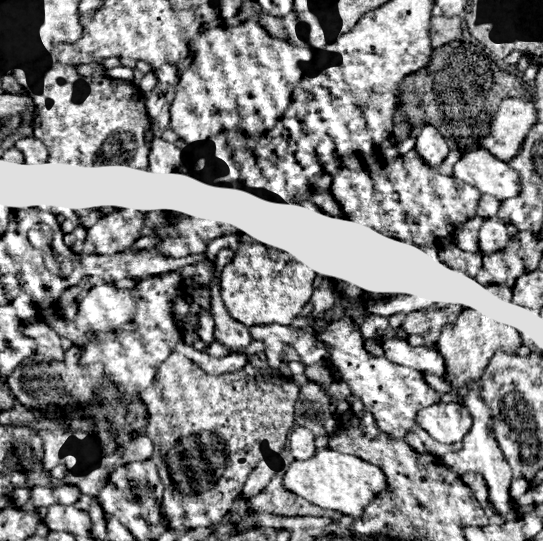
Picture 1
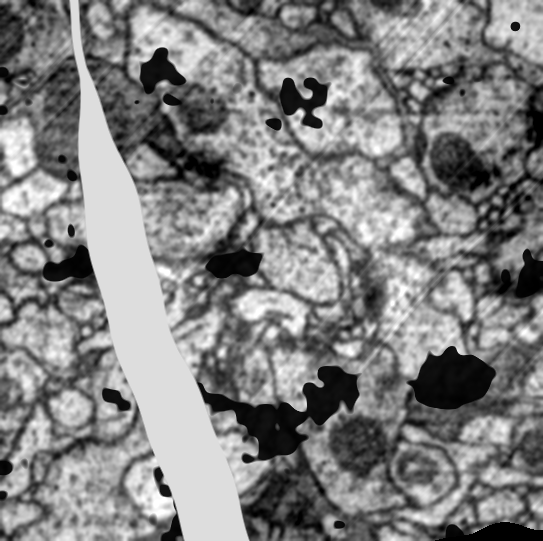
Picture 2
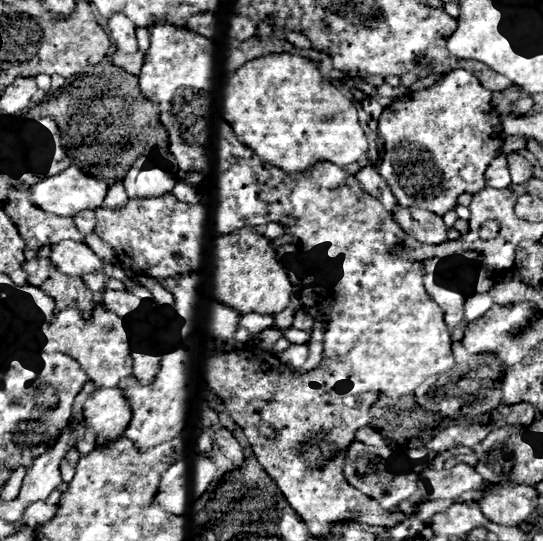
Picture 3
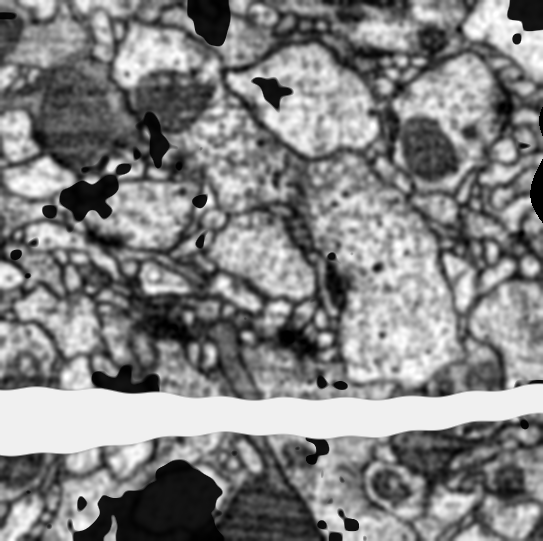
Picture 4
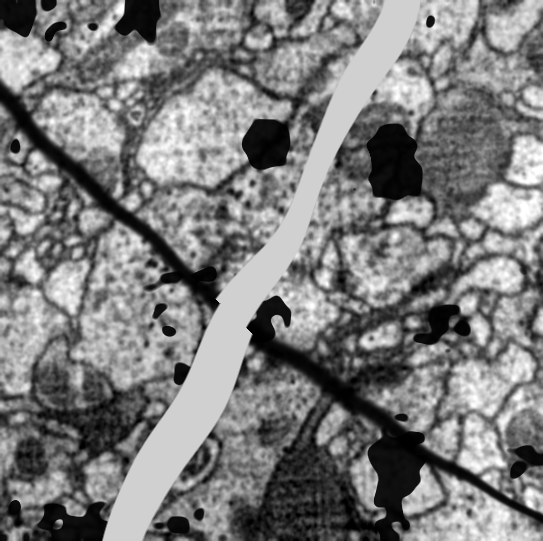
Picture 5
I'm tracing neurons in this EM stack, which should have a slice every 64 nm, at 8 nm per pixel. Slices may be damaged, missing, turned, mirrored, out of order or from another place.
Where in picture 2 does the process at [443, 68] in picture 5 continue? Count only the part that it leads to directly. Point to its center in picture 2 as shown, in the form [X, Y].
[97, 16]

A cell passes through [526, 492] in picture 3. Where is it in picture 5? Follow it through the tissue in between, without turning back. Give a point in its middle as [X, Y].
[54, 481]

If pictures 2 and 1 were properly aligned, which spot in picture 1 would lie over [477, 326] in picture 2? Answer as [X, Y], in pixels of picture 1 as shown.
[64, 342]

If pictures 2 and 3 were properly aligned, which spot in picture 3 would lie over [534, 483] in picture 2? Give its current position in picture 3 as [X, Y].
[496, 490]

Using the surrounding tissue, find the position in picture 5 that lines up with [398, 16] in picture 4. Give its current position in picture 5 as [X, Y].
[125, 45]

